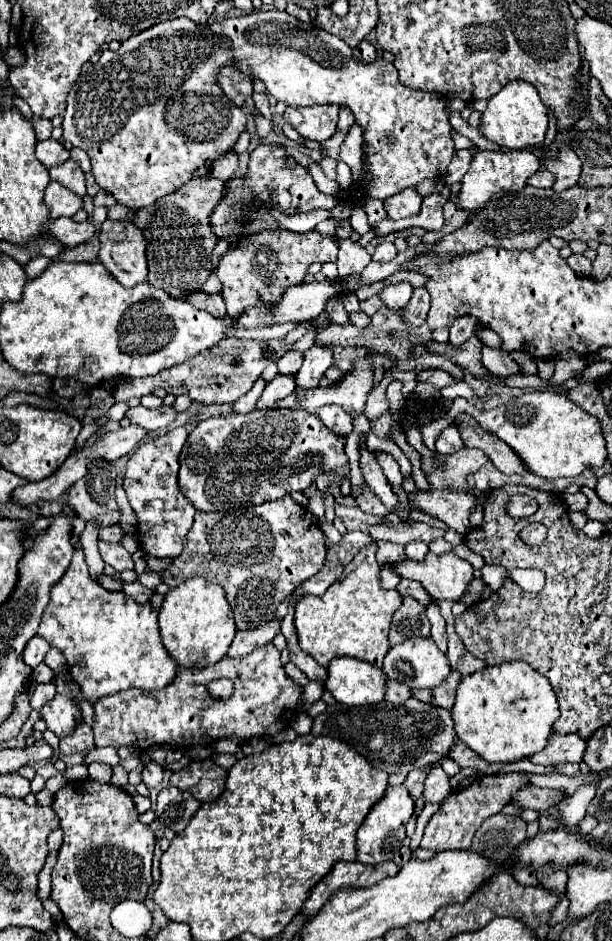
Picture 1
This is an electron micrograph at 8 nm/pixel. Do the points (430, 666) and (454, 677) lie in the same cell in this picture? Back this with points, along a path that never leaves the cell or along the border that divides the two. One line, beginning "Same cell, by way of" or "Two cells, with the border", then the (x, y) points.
Two cells, with the border (410, 689), (434, 688), (435, 686), (441, 684), (441, 682), (443, 682), (443, 680), (445, 680), (447, 676), (449, 676), (450, 671), (452, 669)

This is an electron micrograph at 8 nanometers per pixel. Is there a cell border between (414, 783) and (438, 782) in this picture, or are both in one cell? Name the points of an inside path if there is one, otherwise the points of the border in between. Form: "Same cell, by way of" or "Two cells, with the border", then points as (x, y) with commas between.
Two cells, with the border (422, 796), (424, 792), (424, 783), (427, 777), (428, 769)

